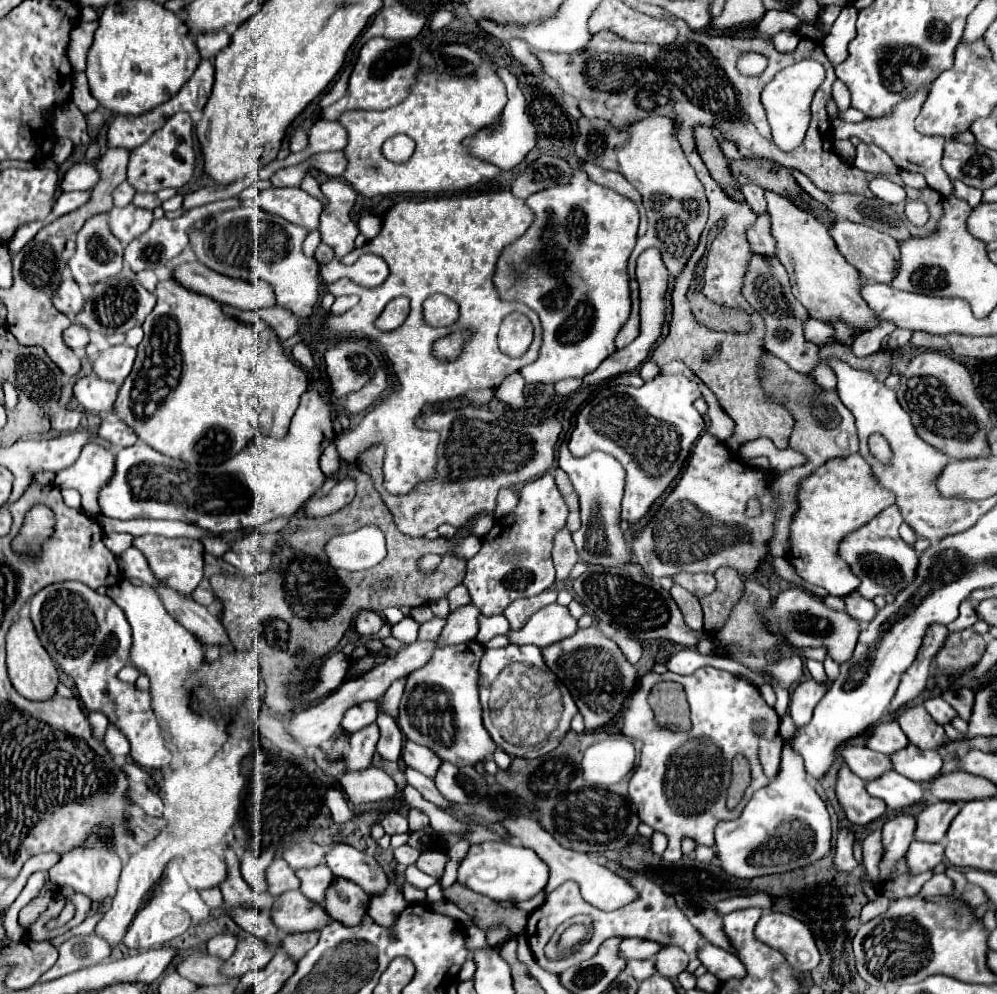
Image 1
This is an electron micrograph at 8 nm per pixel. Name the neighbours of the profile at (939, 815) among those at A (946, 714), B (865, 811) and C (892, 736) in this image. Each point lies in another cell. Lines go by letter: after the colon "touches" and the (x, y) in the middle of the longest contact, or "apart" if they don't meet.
A: apart
B: apart
C: apart

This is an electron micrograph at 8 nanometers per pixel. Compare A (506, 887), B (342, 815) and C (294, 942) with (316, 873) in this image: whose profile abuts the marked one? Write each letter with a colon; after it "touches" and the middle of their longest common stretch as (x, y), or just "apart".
A: apart
B: apart
C: apart

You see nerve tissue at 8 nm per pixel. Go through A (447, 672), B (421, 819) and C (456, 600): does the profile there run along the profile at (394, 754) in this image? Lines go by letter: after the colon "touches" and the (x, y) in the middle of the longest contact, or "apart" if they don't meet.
A: touches (401, 730)
B: apart
C: apart

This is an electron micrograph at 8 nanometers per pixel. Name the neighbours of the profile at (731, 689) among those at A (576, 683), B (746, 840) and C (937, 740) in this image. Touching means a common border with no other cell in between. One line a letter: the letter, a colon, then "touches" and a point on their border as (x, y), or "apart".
A: touches (628, 695)
B: touches (733, 819)
C: apart

